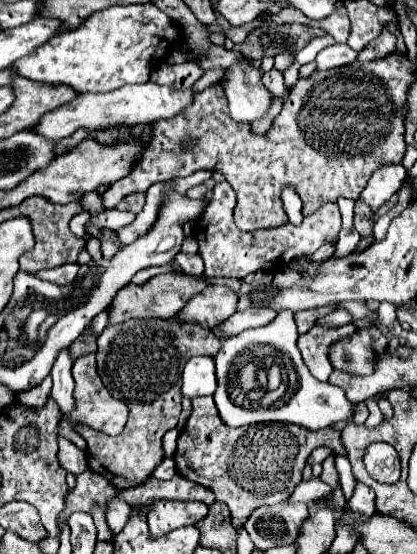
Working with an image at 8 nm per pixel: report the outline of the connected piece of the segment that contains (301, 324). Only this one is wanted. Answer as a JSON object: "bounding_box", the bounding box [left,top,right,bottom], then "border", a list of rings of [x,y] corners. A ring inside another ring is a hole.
{"bounding_box":[295,305,335,334],"border":[[[327,305],[327,307],[319,307],[315,310],[298,311],[295,313],[295,323],[297,325],[298,334],[307,333],[323,315],[329,313],[329,309],[335,309],[335,305]]]}

